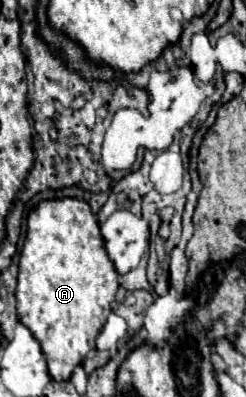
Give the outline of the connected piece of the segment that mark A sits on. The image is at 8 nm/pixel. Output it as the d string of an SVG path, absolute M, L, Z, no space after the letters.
M76 197L40 201L28 215L28 235L20 253L18 269L20 269L16 285L18 317L40 341L42 351L46 355L50 377L54 381L64 381L72 375L72 369L78 363L82 363L86 353L94 347L94 339L102 329L102 325L106 323L106 317L112 311L110 303L116 299L116 291L120 287L118 273L104 249L98 219L92 213L90 205Z

